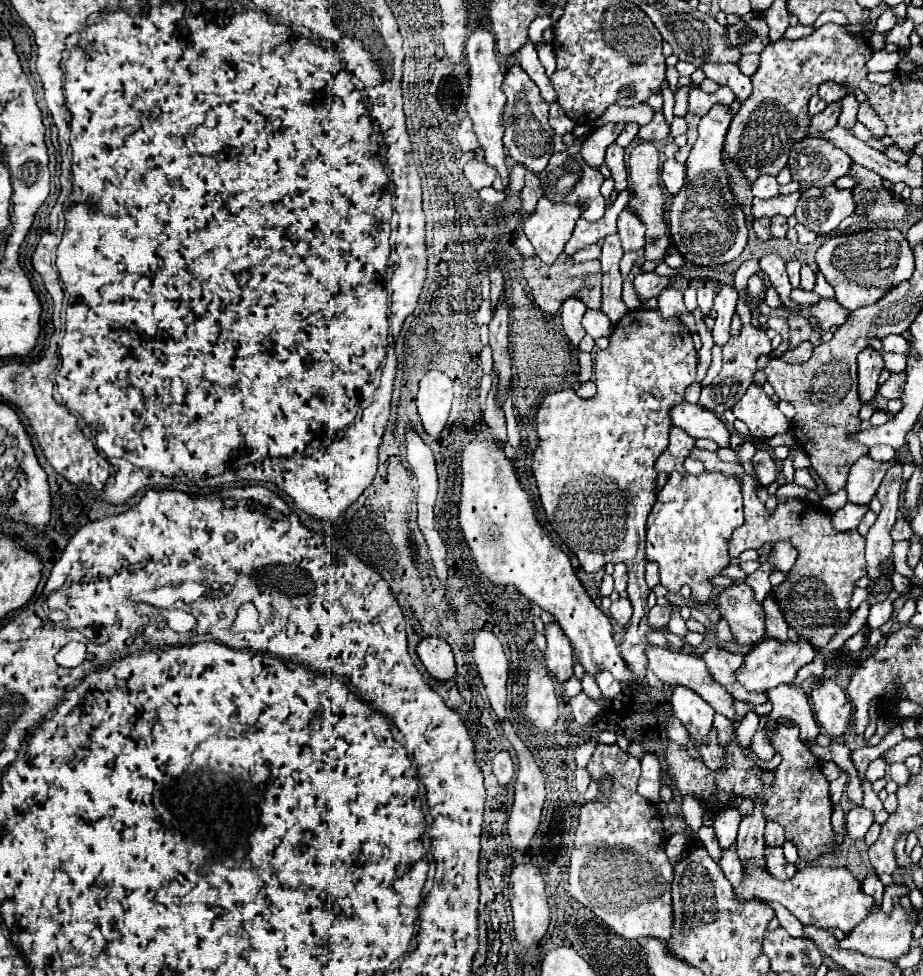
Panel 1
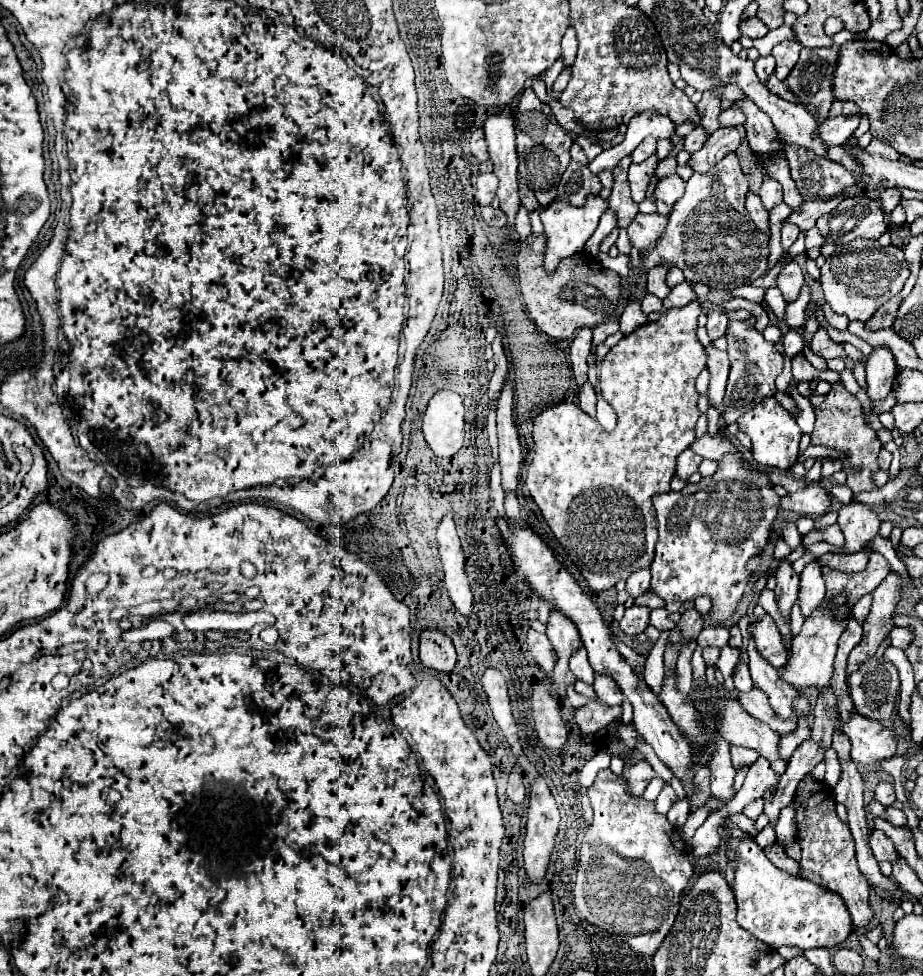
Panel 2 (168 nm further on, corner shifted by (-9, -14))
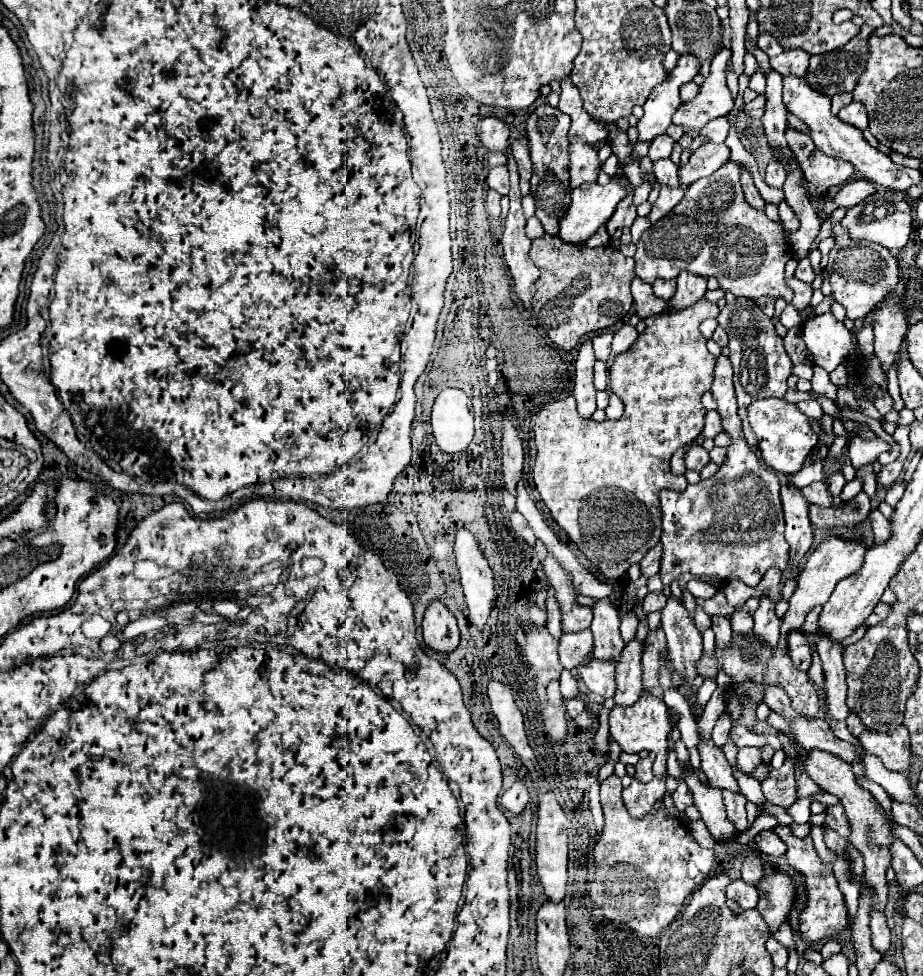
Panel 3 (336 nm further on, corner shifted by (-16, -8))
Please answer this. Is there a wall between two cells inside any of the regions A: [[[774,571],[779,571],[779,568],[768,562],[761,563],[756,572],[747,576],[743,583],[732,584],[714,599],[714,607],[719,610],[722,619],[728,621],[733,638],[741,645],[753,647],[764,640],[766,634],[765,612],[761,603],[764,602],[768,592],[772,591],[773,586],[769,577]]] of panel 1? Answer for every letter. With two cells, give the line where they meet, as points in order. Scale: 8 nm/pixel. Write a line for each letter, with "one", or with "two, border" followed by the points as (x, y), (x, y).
A: two, border (743, 583), (752, 589), (753, 597), (760, 604)

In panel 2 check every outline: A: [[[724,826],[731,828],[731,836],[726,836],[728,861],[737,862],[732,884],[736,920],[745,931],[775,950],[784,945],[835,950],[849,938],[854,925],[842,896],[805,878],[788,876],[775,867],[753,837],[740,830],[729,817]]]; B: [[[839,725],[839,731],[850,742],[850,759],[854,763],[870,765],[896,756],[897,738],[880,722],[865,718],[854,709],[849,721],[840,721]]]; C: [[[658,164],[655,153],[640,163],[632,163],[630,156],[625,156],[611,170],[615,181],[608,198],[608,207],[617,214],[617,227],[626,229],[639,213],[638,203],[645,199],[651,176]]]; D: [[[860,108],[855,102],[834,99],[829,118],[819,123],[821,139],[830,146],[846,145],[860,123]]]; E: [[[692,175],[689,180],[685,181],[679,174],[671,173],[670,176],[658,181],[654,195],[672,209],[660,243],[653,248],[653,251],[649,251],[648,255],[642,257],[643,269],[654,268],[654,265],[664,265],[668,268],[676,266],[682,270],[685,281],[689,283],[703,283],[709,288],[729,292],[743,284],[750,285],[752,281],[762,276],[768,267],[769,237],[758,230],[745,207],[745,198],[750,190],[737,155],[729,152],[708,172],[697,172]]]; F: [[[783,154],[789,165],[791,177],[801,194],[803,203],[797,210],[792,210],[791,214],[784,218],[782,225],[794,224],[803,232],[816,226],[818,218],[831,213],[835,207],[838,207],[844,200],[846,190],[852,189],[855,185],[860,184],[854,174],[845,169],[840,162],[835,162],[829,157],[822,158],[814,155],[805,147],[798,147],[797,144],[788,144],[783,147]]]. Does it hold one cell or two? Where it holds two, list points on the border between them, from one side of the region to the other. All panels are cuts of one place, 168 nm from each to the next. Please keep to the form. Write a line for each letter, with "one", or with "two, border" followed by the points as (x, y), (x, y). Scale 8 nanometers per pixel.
A: one
B: one
C: two, border (631, 162), (627, 168), (627, 181), (630, 196), (637, 203)
D: two, border (859, 114), (852, 113), (830, 117)
E: two, border (686, 181), (683, 195), (671, 207)
F: two, border (843, 194), (826, 199), (804, 201)

